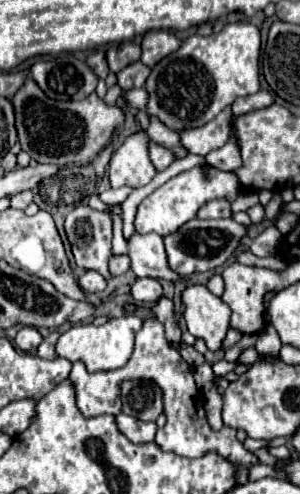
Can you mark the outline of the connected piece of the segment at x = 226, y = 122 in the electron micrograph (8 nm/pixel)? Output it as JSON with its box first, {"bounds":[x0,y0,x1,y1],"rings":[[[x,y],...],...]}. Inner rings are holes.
{"bounds":[181,108,235,156],"rings":[[[227,108],[203,128],[181,132],[181,142],[191,154],[207,156],[211,150],[225,146],[233,134],[235,134],[235,118],[231,114],[231,108]]]}

